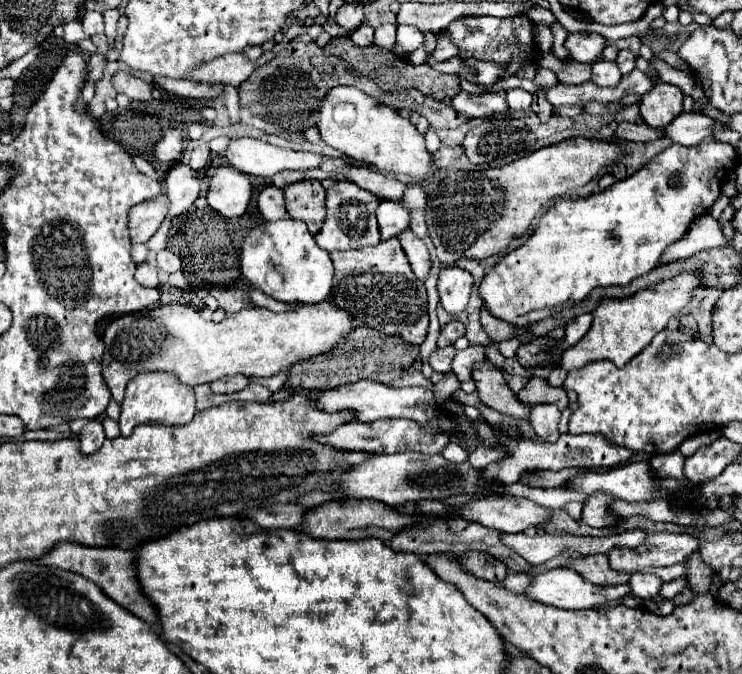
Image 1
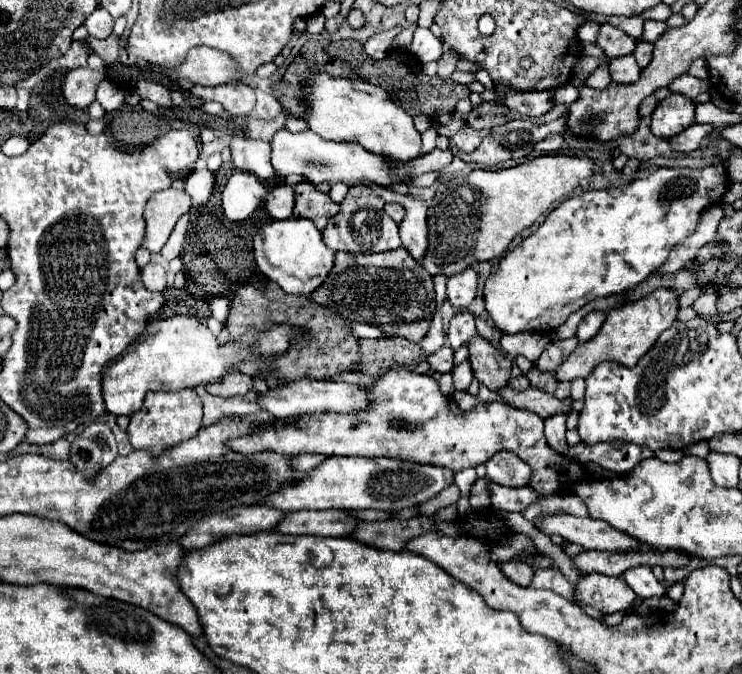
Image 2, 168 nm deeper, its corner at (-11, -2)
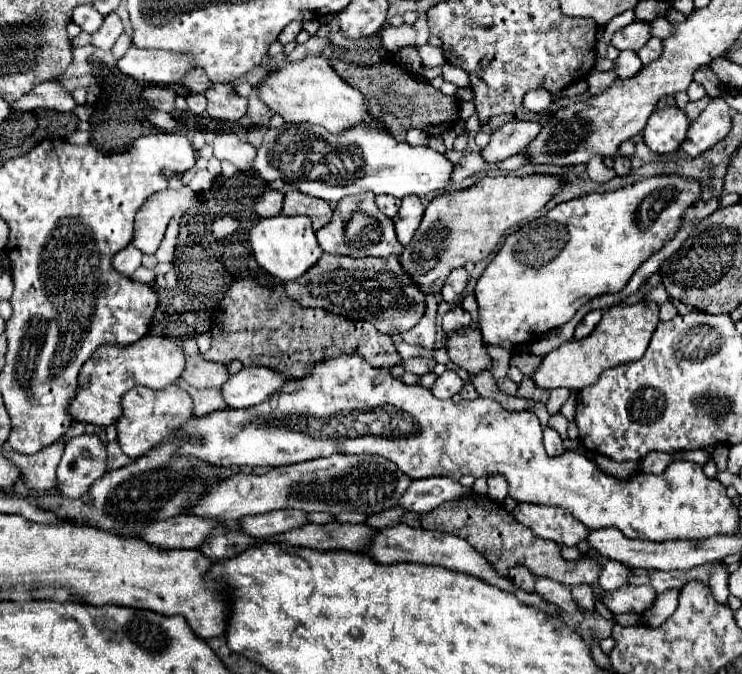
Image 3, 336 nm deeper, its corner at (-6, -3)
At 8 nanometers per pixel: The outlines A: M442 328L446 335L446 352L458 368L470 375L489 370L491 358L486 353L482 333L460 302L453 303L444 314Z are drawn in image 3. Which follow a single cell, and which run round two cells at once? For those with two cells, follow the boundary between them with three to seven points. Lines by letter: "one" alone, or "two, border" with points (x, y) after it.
A: two, border (473, 324), (454, 329), (446, 335)

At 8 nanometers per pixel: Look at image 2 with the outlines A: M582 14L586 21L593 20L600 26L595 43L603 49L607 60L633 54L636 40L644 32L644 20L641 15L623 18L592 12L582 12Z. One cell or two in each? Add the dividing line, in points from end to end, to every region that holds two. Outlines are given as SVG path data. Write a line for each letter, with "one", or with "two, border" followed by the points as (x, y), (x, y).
A: two, border (600, 26), (605, 23), (611, 24), (625, 31), (635, 40)

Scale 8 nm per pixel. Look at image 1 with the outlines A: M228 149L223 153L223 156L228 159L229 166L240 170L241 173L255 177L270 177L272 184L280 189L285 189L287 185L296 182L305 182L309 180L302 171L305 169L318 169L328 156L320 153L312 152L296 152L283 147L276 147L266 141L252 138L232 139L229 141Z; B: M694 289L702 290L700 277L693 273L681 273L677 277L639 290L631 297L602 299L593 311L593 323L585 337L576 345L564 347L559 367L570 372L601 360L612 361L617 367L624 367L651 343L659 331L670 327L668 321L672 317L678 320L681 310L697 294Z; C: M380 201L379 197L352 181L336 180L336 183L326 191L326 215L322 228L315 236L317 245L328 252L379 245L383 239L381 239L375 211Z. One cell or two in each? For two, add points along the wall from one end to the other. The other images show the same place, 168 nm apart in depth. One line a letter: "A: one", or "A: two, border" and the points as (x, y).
A: two, border (301, 172), (296, 169), (284, 169), (277, 172), (271, 178)
B: one
C: one

